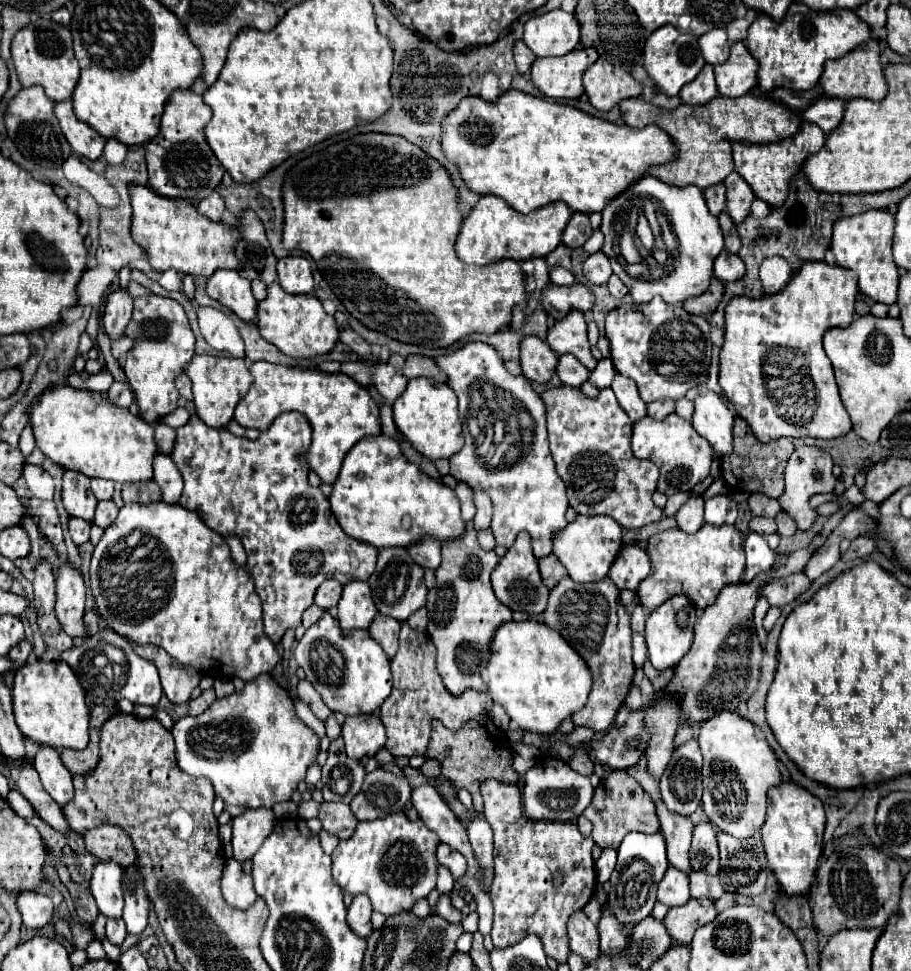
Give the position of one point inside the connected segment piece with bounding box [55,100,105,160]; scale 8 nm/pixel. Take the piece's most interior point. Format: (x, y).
(84, 140)

